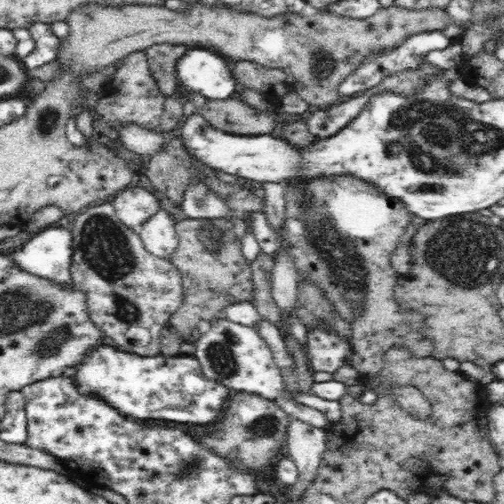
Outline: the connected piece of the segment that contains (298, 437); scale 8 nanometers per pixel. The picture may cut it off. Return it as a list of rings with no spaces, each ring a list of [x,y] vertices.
[[[296,418],[287,428],[288,456],[298,467],[298,480],[292,485],[290,499],[300,498],[318,474],[318,466],[326,448],[326,432]]]

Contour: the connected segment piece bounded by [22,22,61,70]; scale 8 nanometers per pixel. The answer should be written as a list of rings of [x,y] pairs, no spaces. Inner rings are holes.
[[[36,22],[30,26],[30,34],[34,39],[35,48],[22,59],[25,68],[32,70],[56,60],[57,48],[61,47],[59,46],[60,39],[52,33],[50,26]]]

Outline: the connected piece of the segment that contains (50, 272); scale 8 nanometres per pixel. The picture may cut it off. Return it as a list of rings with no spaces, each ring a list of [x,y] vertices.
[[[68,224],[48,226],[23,238],[26,238],[24,246],[9,254],[16,266],[56,284],[72,284],[73,240]]]

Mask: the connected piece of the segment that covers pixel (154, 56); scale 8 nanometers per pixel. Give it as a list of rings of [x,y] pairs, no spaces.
[[[162,43],[149,46],[144,50],[148,57],[149,69],[157,80],[160,92],[170,97],[178,88],[176,62],[182,48],[175,44]]]

